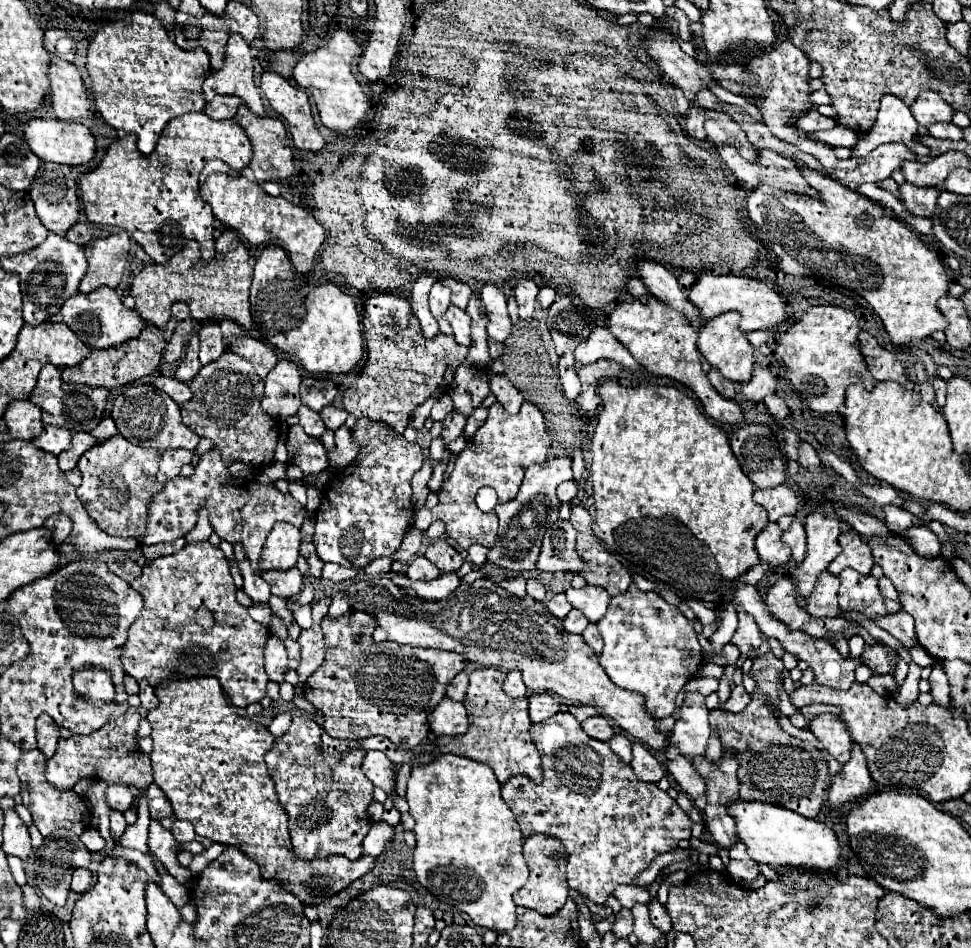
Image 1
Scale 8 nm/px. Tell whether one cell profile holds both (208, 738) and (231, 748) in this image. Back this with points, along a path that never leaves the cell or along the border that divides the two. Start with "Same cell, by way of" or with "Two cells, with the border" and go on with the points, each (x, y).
Same cell, by way of (219, 743)

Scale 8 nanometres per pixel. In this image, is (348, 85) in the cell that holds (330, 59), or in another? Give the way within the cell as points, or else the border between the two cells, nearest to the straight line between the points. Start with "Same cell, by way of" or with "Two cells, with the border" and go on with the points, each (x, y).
Same cell, by way of (342, 68)

